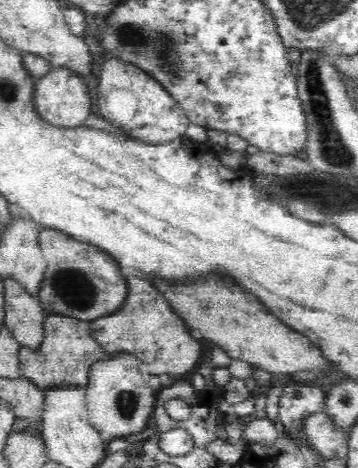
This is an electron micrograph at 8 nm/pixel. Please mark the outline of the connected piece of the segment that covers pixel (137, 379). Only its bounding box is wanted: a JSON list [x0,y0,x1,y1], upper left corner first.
[85,354,156,438]

